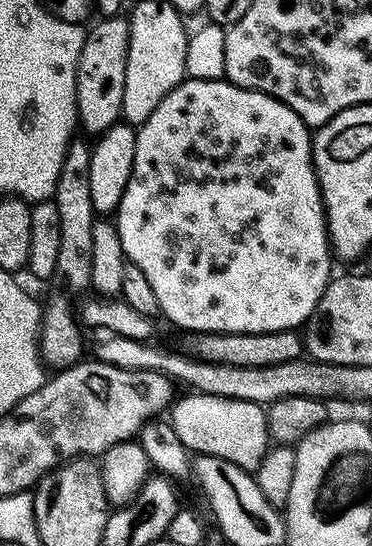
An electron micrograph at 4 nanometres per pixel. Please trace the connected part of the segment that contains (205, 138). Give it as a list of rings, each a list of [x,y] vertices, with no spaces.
[[[183,79],[172,92],[152,111],[152,115],[142,125],[137,126],[136,132],[136,159],[132,163],[132,175],[128,179],[128,187],[120,199],[116,210],[116,224],[120,243],[126,252],[126,260],[129,264],[140,267],[144,271],[144,276],[148,279],[148,287],[158,300],[158,308],[161,316],[167,317],[174,325],[186,329],[190,333],[267,333],[268,331],[284,331],[285,329],[297,330],[305,326],[309,318],[317,309],[321,296],[324,295],[326,285],[332,278],[330,272],[330,257],[332,258],[332,246],[330,244],[330,231],[326,228],[326,206],[322,204],[322,192],[318,186],[318,172],[314,170],[314,150],[312,148],[311,130],[296,115],[296,111],[289,109],[283,101],[277,101],[275,97],[270,97],[266,93],[258,93],[254,89],[241,89],[239,85],[232,85],[225,79],[216,81],[205,81],[204,79]]]

